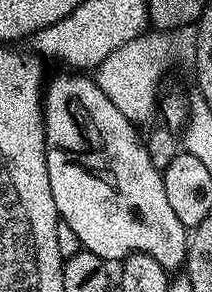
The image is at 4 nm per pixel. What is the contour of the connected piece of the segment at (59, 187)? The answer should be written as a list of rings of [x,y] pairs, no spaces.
[[[70,74],[74,76],[56,76],[47,81],[44,89],[44,141],[46,142],[46,170],[50,174],[50,190],[52,197],[56,203],[56,209],[60,212],[60,219],[66,221],[70,226],[70,230],[74,230],[74,234],[78,234],[78,242],[81,249],[92,251],[107,262],[123,261],[124,257],[132,252],[145,251],[144,236],[180,236],[185,235],[186,229],[182,226],[182,222],[178,222],[178,217],[174,214],[174,209],[170,207],[170,202],[166,198],[166,190],[164,189],[164,177],[161,169],[156,168],[150,162],[150,154],[148,153],[148,145],[142,139],[142,132],[137,125],[126,118],[126,114],[122,114],[122,110],[118,110],[118,106],[114,106],[114,102],[110,102],[110,98],[106,98],[106,94],[102,94],[102,90],[96,85],[95,79],[88,74]]]

